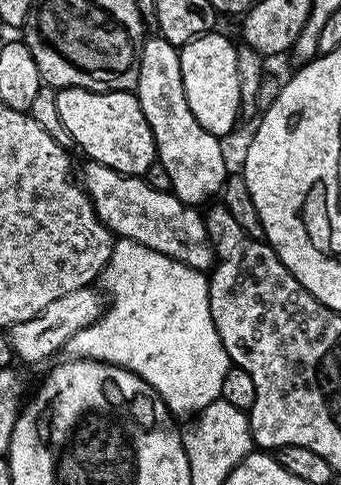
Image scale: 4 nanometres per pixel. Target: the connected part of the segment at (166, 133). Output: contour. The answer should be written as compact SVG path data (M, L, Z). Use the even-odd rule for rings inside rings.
M161 36L144 37L137 97L155 137L157 160L169 171L171 193L196 208L210 203L229 177L227 162L223 159L224 143L205 132L205 128L197 124L197 116L189 112L189 100L185 100L185 84L181 80L179 50Z

